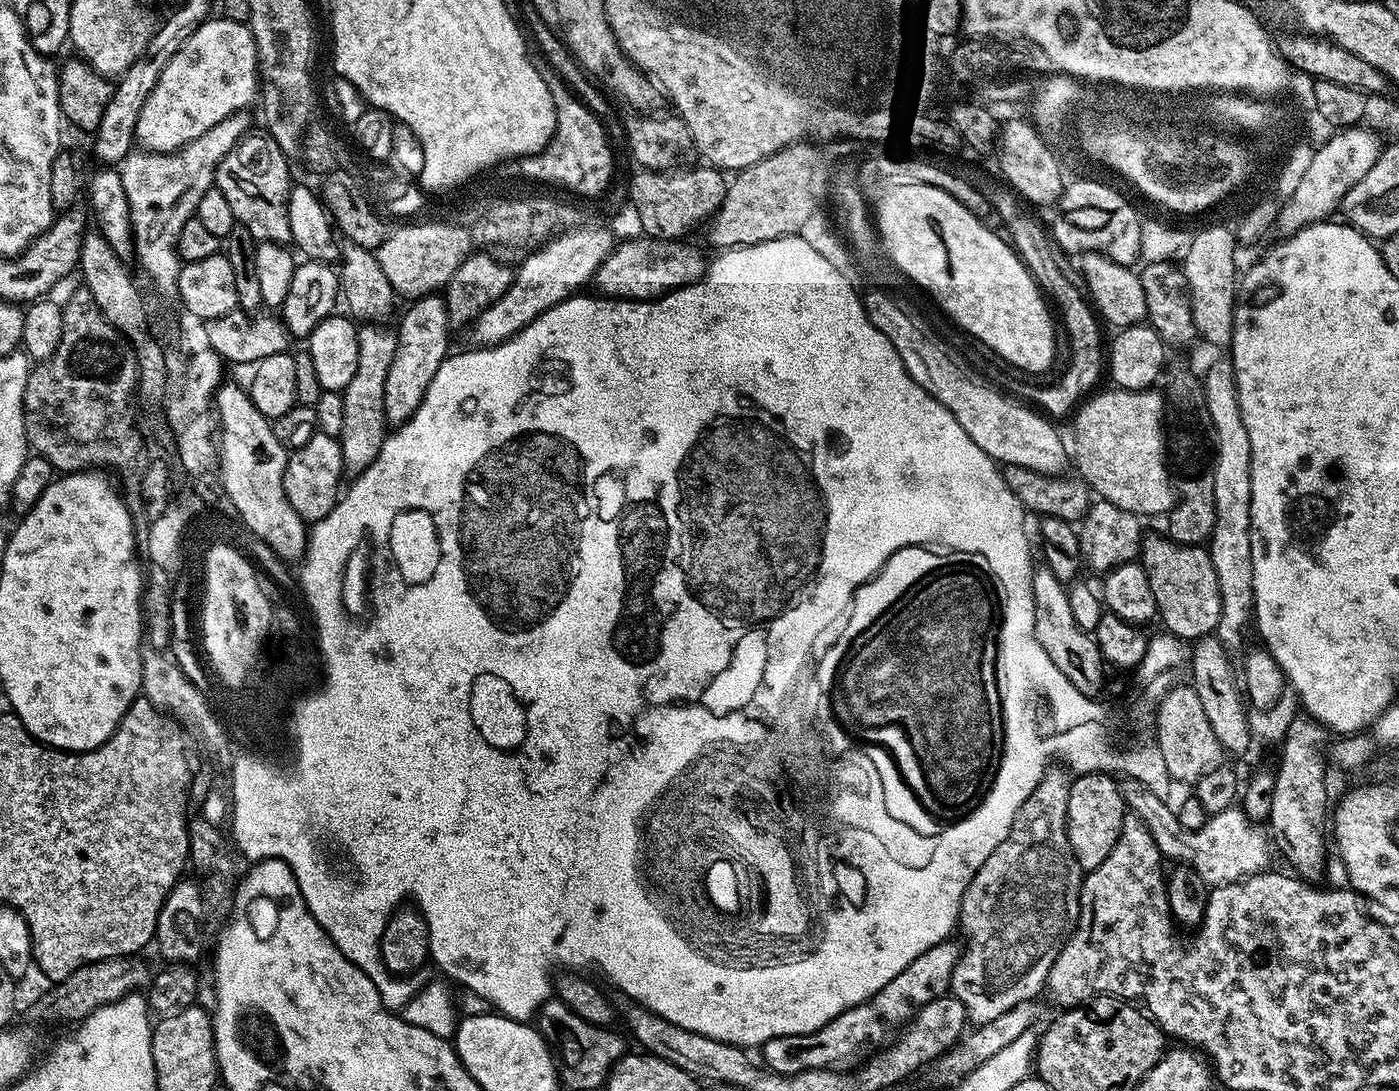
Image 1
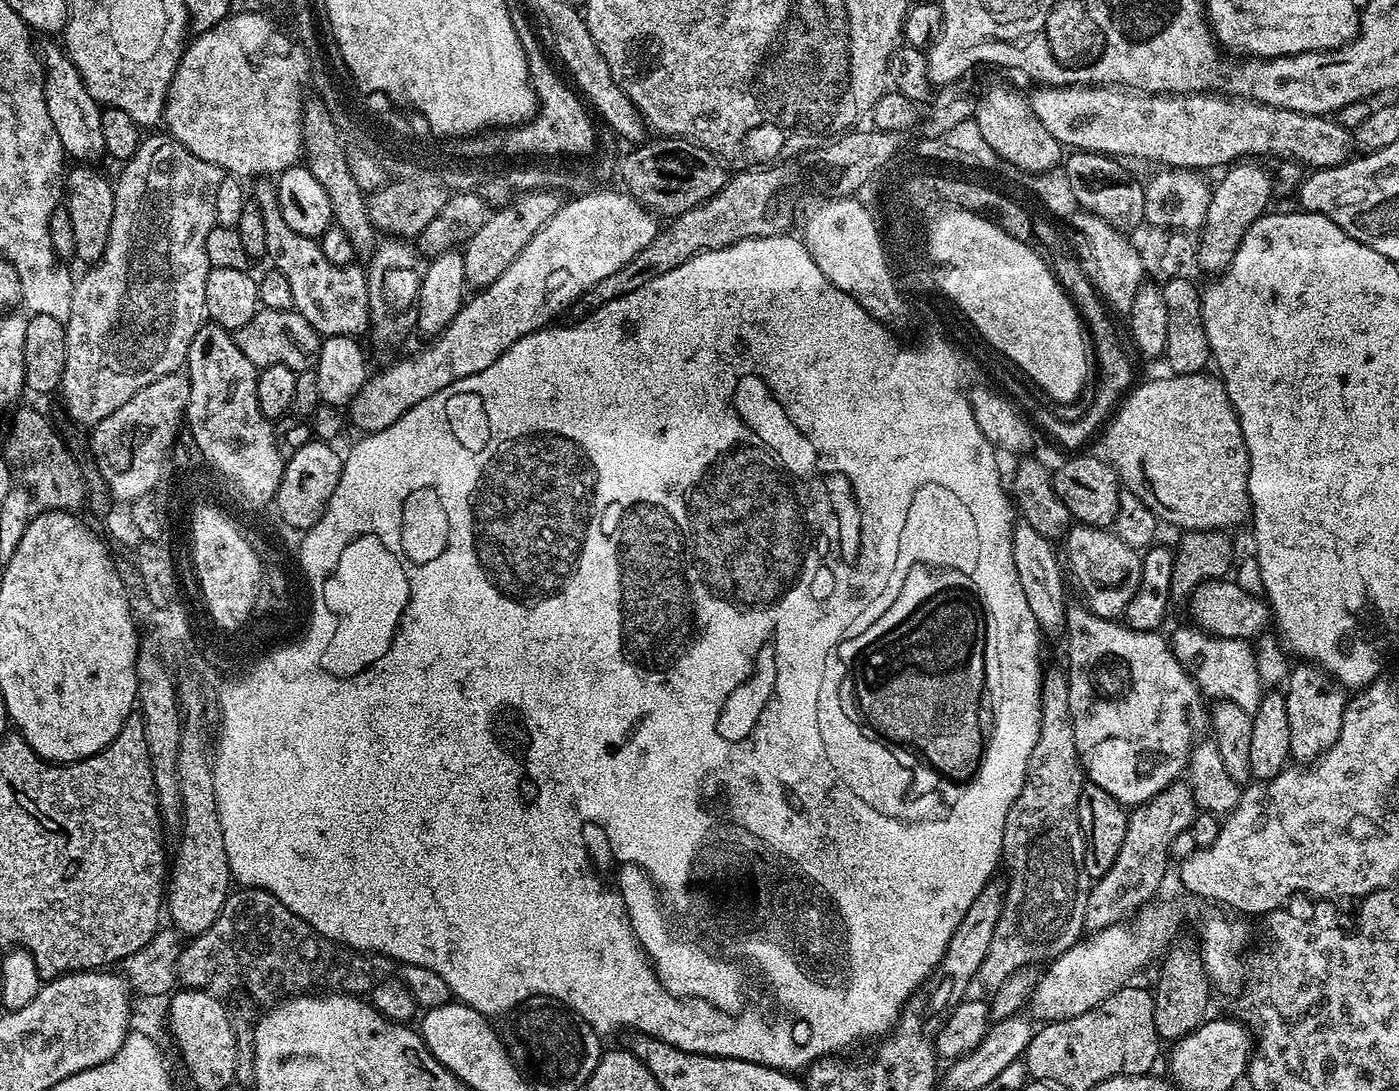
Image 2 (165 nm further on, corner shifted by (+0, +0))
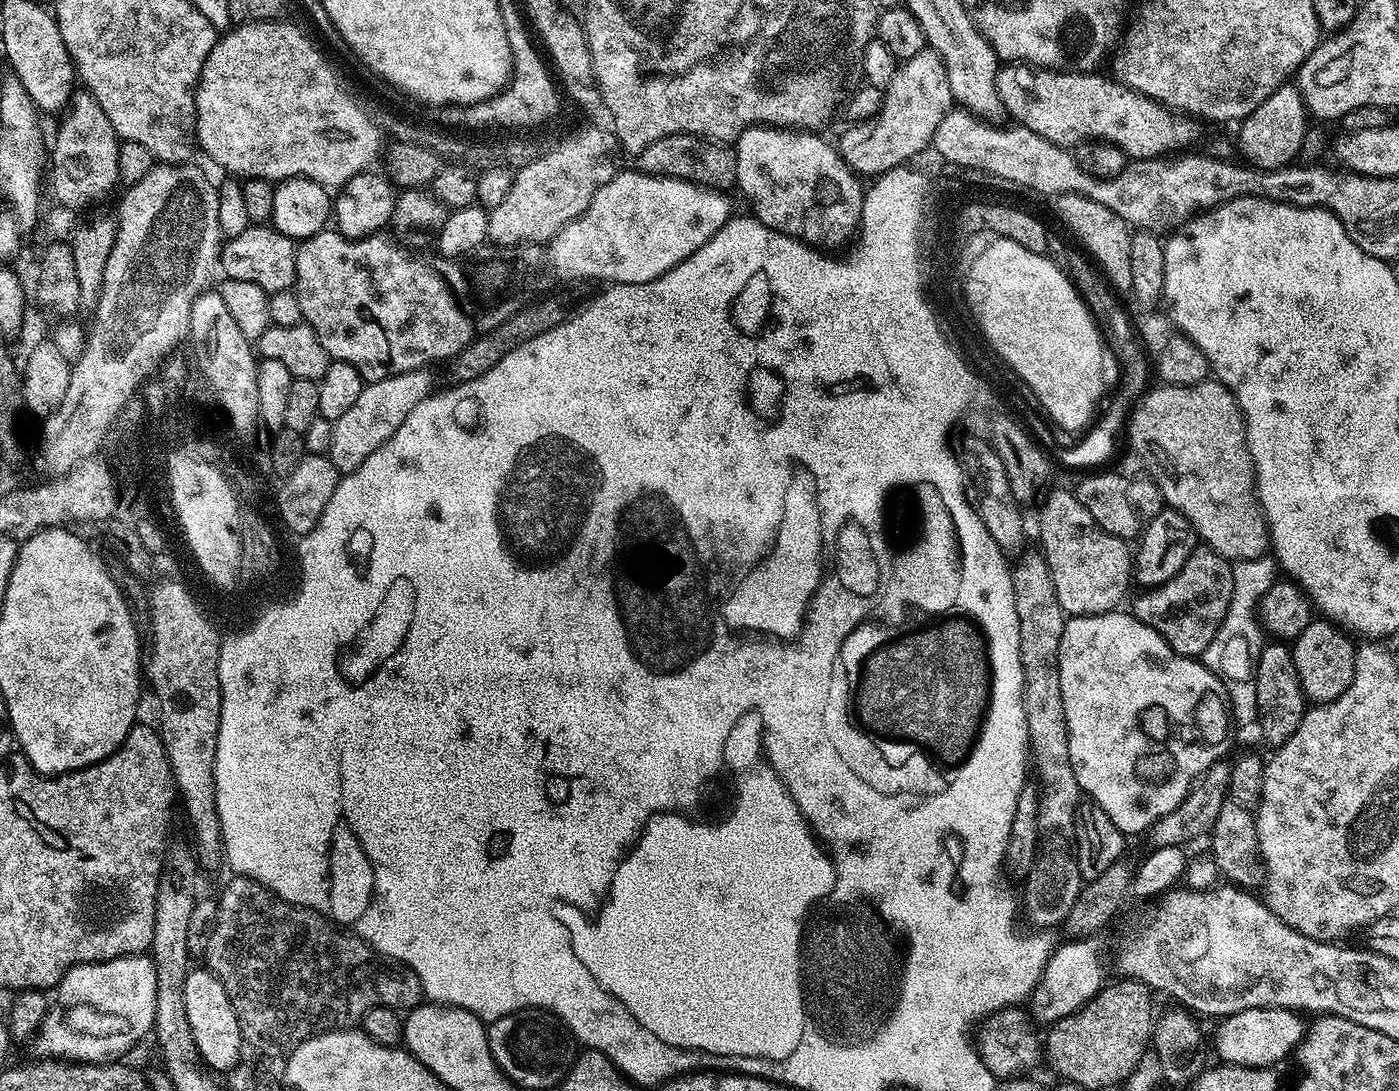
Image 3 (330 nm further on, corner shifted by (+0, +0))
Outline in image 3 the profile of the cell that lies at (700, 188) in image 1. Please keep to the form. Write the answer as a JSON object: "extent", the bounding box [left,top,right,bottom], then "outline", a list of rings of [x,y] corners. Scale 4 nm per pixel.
{"extent":[635,134,736,190],"outline":[[[674,134],[650,142],[641,152],[635,153],[635,167],[647,176],[669,176],[675,180],[685,180],[691,184],[701,184],[703,188],[730,190],[736,188],[736,154],[731,147],[715,140],[705,140],[702,136]]]}

